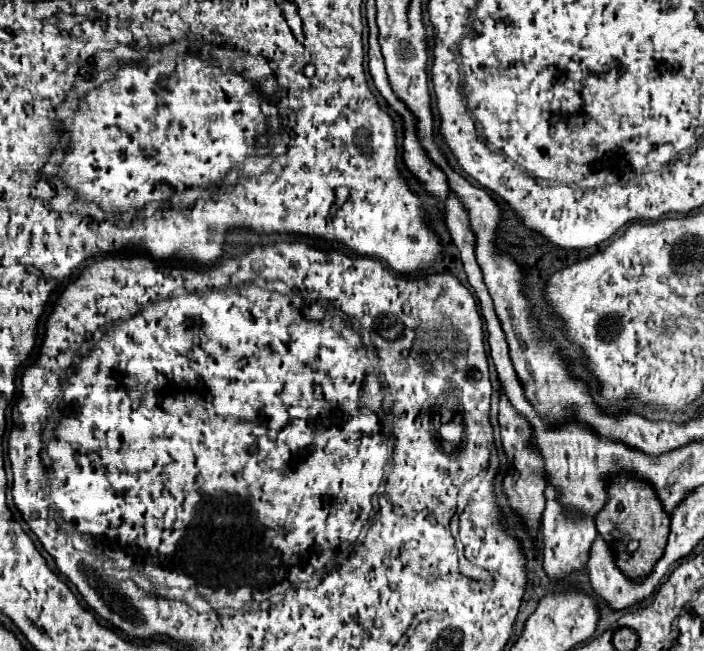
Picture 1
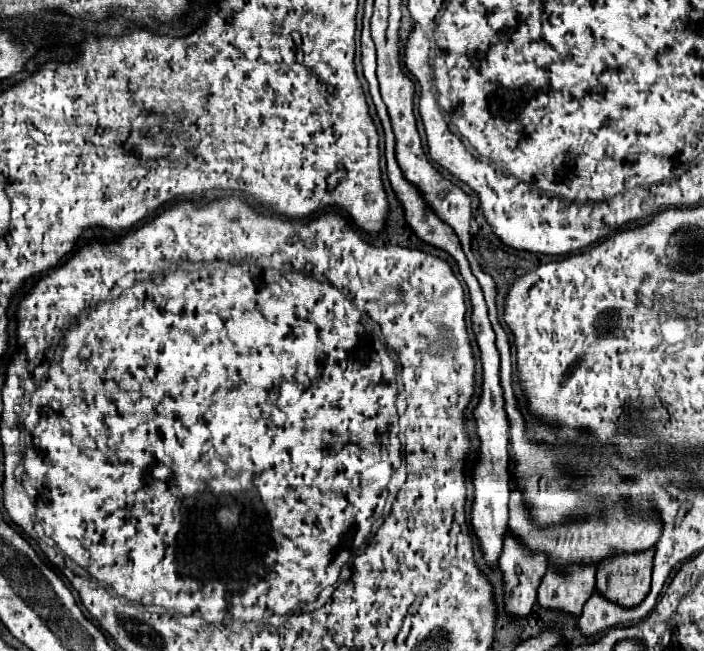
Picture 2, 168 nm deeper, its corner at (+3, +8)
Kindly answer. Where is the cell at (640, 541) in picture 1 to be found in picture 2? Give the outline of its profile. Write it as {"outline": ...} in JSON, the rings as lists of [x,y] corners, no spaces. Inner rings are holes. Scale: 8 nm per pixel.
{"outline":[[[653,547],[605,559],[597,567],[597,589],[611,601],[633,607],[649,593],[653,569]]]}

